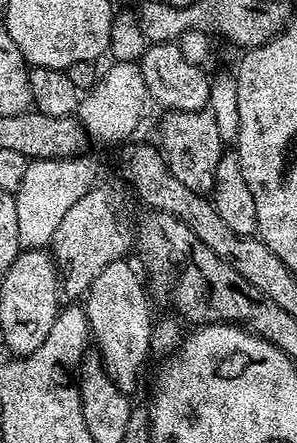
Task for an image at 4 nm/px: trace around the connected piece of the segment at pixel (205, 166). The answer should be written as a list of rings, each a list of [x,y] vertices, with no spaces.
[[[208,110],[203,112],[165,111],[160,120],[158,147],[166,166],[182,186],[201,194],[211,193],[216,181],[216,167],[222,155],[218,125]]]

